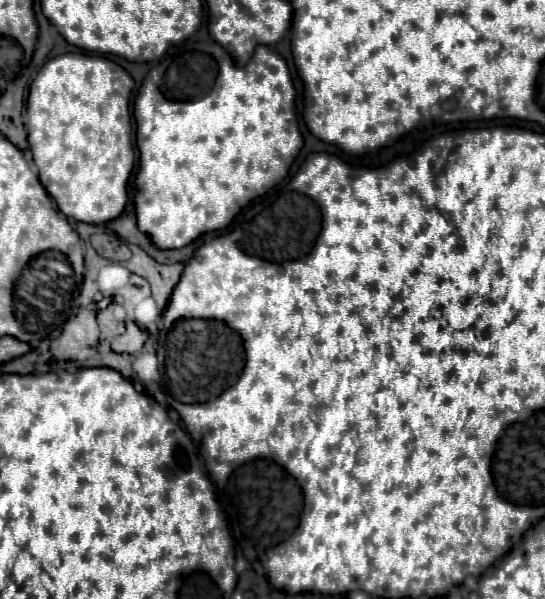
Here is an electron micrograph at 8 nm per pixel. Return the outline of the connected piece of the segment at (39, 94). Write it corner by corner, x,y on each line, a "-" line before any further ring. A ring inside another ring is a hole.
62,54
62,56
56,56
52,60
48,60
42,66
42,70
38,72
38,76
34,78
34,82
30,86
28,110
26,110
26,116
28,116
28,142
30,142
30,148
32,148
34,164
38,166
38,172
40,172
40,182
48,190
48,194
56,200
56,206
64,216
74,218
78,222
102,224
102,222
118,218
122,214
122,210
126,208
126,202
128,202
128,188
126,186
128,186
128,180
130,180
130,174
132,174
132,168
134,168
134,150
132,150
132,140
130,140
130,134
132,134
130,94
132,94
132,90
134,90
132,76
120,64
116,64
116,62
112,62
104,56
98,56
98,54

